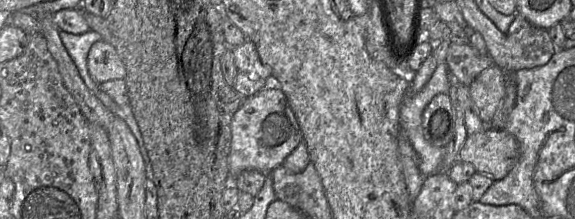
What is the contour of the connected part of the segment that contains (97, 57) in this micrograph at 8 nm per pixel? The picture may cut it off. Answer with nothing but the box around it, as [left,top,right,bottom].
[87,40,125,83]

